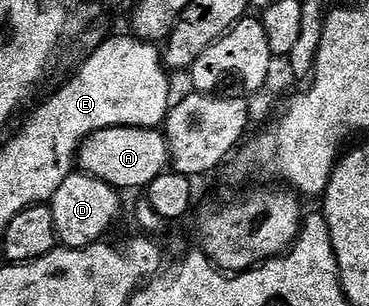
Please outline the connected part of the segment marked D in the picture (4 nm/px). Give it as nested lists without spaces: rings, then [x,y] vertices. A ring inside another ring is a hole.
[[[82,172],[70,174],[49,201],[58,245],[68,250],[76,250],[106,239],[111,225],[119,218],[119,198],[120,191],[105,180]]]

